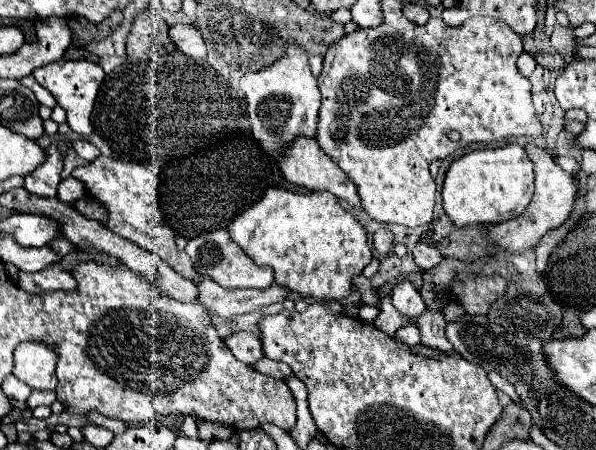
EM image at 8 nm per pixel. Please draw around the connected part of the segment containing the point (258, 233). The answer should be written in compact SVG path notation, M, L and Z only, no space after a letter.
M269 187L251 209L243 211L229 225L229 233L231 233L231 239L257 265L267 265L273 269L277 285L293 293L299 293L301 297L311 297L319 301L345 299L353 289L353 277L357 277L363 271L363 267L373 259L365 229L359 225L359 221L351 213L347 213L337 203L337 197L333 197L327 191L315 191L315 193L301 195L301 193L291 193L279 187Z

